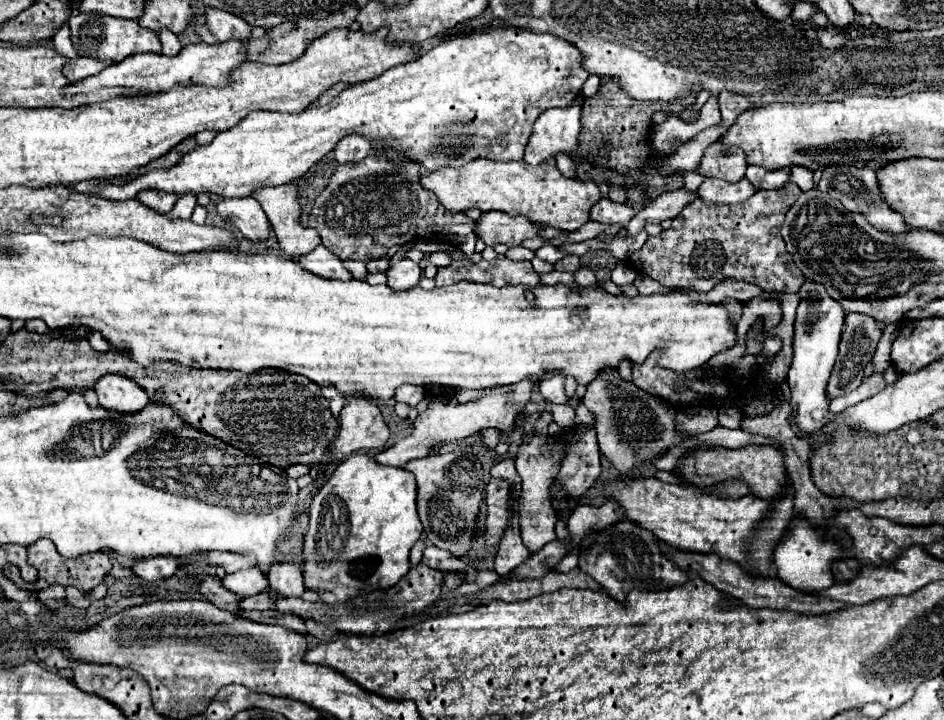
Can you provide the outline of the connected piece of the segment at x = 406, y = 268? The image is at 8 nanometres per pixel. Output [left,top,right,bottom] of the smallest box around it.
[387,260,421,292]

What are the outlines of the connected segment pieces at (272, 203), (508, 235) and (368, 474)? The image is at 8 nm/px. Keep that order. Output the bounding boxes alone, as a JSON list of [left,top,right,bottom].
[[251,184,321,258],[477,212,539,246],[303,454,423,604]]

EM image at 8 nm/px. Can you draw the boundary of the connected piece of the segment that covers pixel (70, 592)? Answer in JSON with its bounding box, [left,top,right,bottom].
[65,586,90,610]

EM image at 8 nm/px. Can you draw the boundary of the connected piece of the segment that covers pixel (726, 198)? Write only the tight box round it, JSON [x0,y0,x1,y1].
[699,178,757,204]

